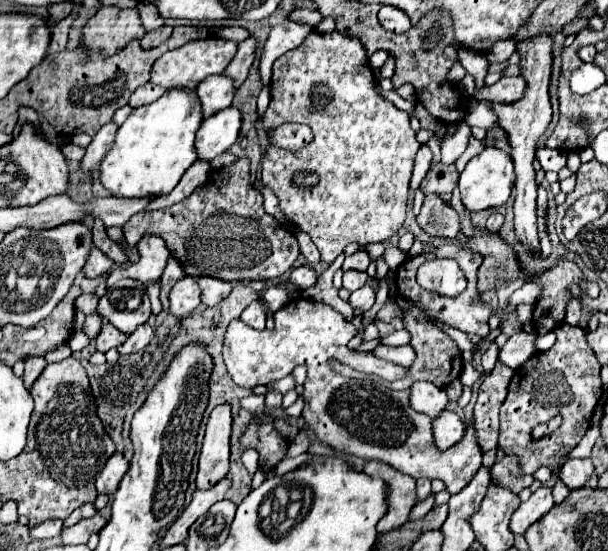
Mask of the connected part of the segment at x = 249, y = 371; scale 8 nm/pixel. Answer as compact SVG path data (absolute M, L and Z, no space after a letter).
M296 298L274 314L274 330L270 332L252 330L242 320L230 322L222 352L228 374L242 388L280 380L288 376L296 364L304 364L308 368L308 376L302 394L306 402L302 418L322 444L336 452L360 456L364 460L386 462L414 478L440 478L450 494L460 492L482 464L482 450L478 448L474 424L466 428L466 436L456 446L442 452L434 446L430 418L410 408L410 388L400 392L364 390L360 380L332 374L328 360L338 358L340 362L378 378L406 376L404 366L382 360L372 352L348 348L348 340L352 340L352 336L356 336L356 328L348 324L338 310L324 302Z

